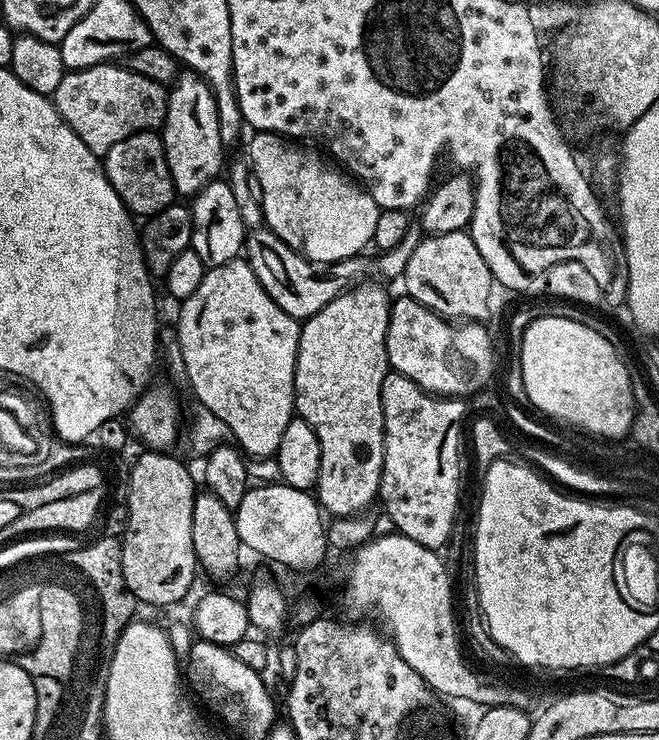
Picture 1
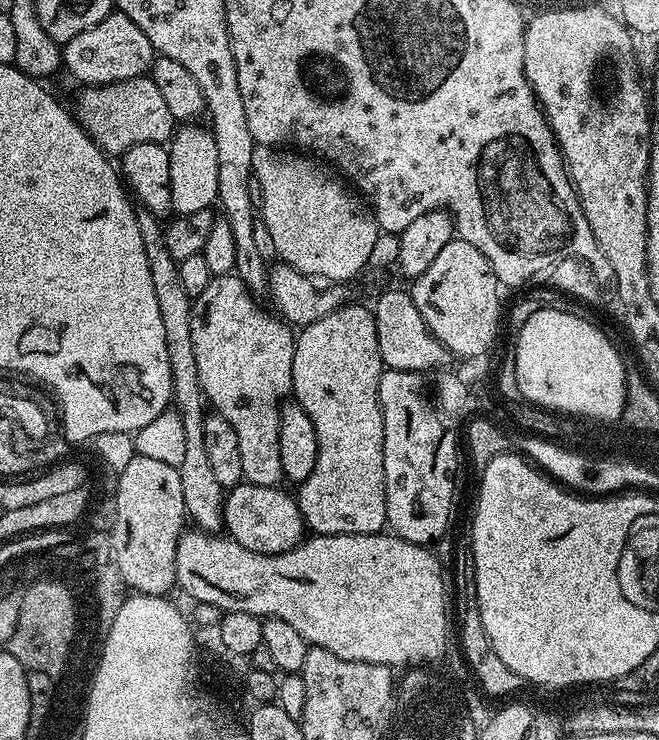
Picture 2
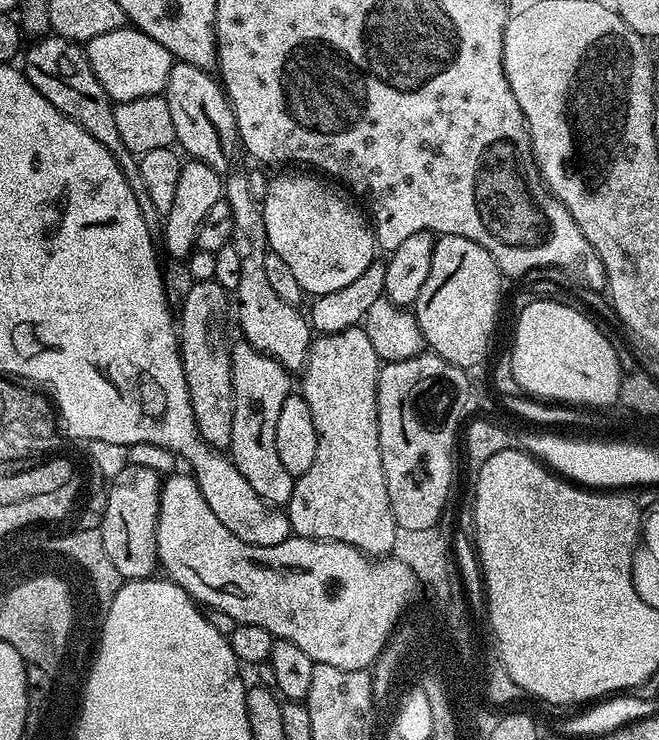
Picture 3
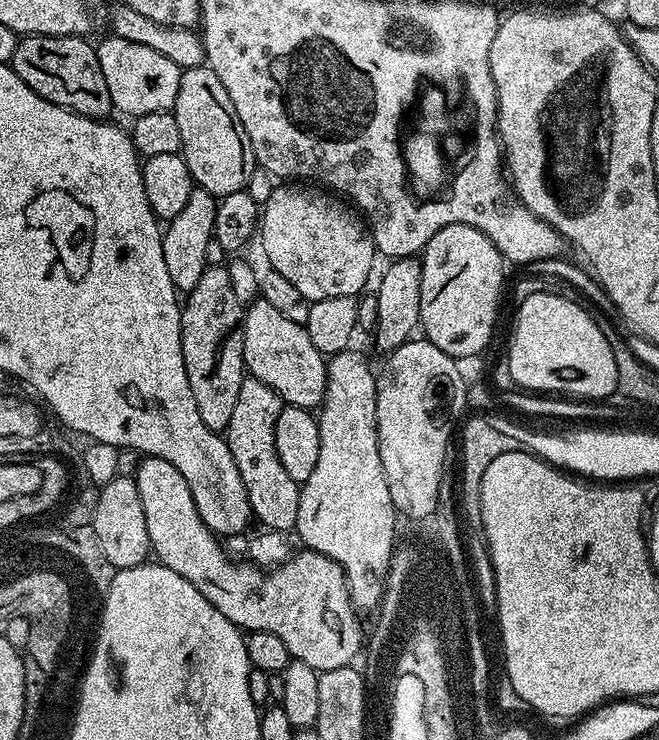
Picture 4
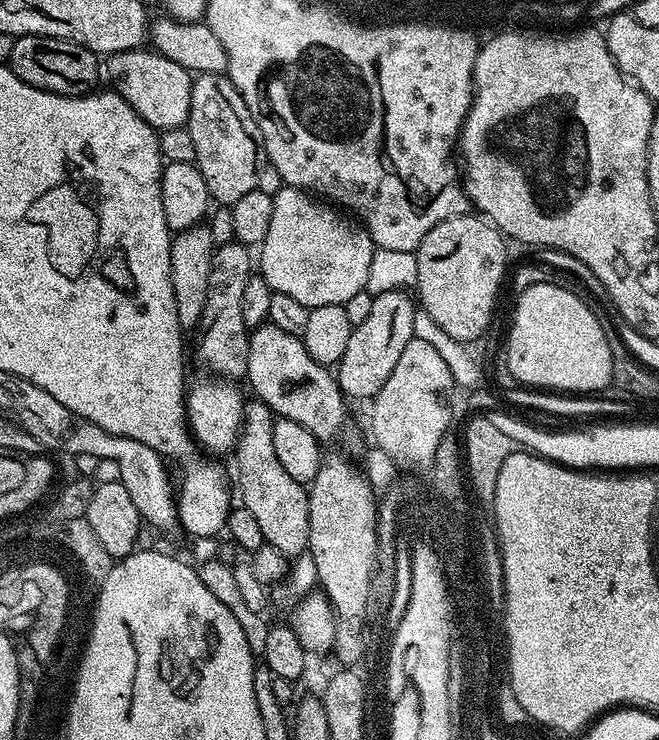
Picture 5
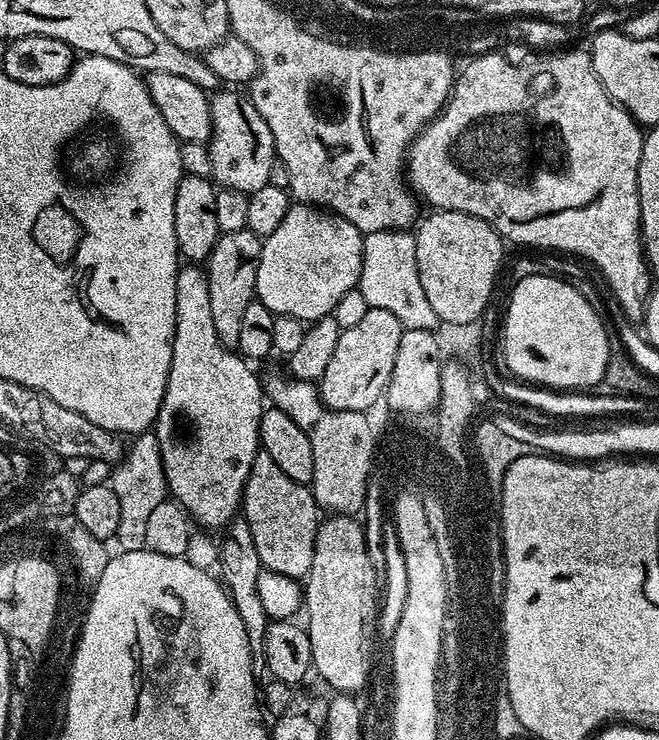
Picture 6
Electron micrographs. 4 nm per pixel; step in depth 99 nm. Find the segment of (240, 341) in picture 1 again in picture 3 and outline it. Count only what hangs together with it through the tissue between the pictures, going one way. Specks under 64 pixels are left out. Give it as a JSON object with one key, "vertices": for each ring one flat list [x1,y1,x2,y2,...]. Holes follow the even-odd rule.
{"vertices":[[240,342,240,345,235,345,234,351,232,352,232,385,236,393,234,394,234,434,232,435,232,446,230,449,230,459,232,465,238,470,238,474,242,474,242,478,246,478,246,482,250,482,250,487,254,490,254,494,258,494,258,498,262,498,270,506,284,506,287,505,290,494,292,493,292,485,294,478,290,474,290,470,286,470,286,466,282,466,282,461,278,459,278,449,274,442,274,432,278,427,278,414,282,410,282,402,286,402,286,398,293,391,294,380,290,375,288,369,283,368,274,358,270,358,264,352,257,352,251,344,247,342]]}

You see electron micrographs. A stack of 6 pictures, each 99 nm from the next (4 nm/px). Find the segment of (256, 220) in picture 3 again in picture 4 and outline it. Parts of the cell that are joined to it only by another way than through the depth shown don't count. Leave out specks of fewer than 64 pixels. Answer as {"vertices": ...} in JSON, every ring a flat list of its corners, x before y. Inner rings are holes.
{"vertices":[[257,298,244,309,244,366,251,379,270,386,284,404,293,404,309,410,319,409,324,402,328,365,326,357,310,342,310,334,304,325,290,322,275,306,263,298]]}

